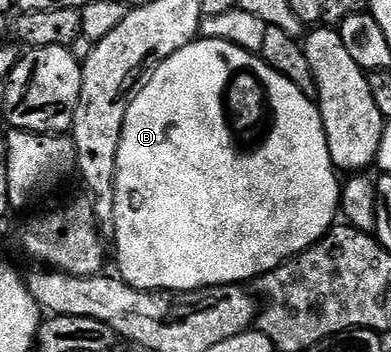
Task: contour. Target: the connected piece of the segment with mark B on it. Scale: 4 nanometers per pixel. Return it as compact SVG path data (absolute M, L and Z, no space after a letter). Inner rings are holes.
M199 38L193 40L188 46L184 46L180 50L176 50L176 54L172 54L166 61L153 72L150 73L148 79L135 91L128 110L126 111L126 117L124 118L124 130L120 134L120 150L116 154L116 230L114 231L114 238L112 241L112 248L114 247L118 251L118 268L123 280L126 283L131 284L133 288L139 288L145 292L191 292L197 288L214 288L218 284L236 284L241 285L242 280L247 282L253 282L258 279L259 276L263 276L265 272L270 272L274 268L279 268L280 265L286 263L287 260L291 260L294 256L299 256L302 251L318 241L326 232L330 231L334 227L336 221L340 216L340 201L342 198L342 189L340 187L340 176L336 171L332 158L330 157L330 151L328 150L328 142L326 141L326 135L324 134L324 122L322 121L322 115L318 112L318 105L315 101L309 100L304 94L300 94L300 90L296 90L296 86L292 86L292 82L288 82L288 78L284 78L276 70L272 70L265 62L262 61L261 55L245 52L240 46L236 46L232 42L224 42L223 40L207 40L205 38ZM230 68L254 68L254 72L258 72L258 76L262 76L262 80L266 80L266 84L270 84L270 96L274 96L274 112L278 112L278 128L274 128L274 137L270 136L272 142L265 143L262 150L254 152L254 146L252 146L252 152L250 152L250 144L242 148L242 144L236 144L231 152L228 150L230 147L230 136L220 137L214 134L214 137L210 134L210 128L215 129L218 127L221 121L220 113L222 108L218 108L218 92L222 92L222 84L226 84L226 75L229 74Z

